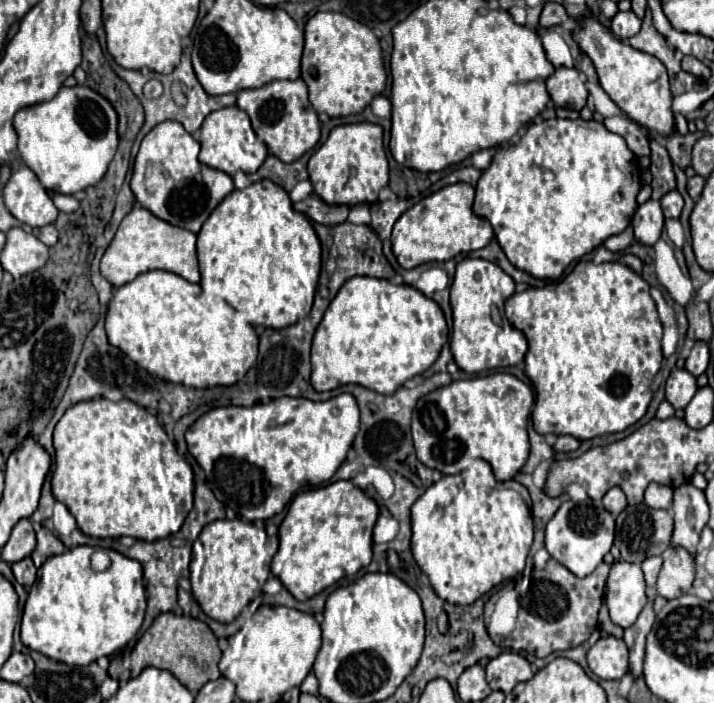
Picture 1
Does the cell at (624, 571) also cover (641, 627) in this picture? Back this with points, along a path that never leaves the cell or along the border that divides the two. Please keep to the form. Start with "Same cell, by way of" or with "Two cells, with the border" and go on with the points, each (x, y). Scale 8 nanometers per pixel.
Two cells, with the border (624, 630), (626, 630), (626, 628), (629, 628), (638, 619), (640, 612), (642, 612), (644, 606), (647, 604), (647, 597), (649, 594)

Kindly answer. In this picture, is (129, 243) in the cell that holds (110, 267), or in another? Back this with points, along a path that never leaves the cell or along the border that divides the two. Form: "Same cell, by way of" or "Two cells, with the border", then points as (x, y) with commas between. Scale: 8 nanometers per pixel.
Same cell, by way of (119, 256)

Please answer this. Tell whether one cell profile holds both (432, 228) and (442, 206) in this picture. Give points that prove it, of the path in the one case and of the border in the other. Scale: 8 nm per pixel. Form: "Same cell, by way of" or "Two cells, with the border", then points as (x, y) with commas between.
Same cell, by way of (439, 228), (455, 213)

